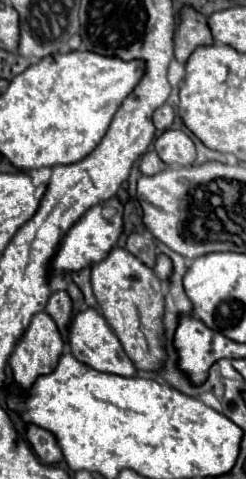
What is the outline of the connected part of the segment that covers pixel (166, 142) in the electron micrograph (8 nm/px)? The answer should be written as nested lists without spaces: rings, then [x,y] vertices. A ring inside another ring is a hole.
[[[166,130],[162,136],[156,138],[154,148],[166,164],[188,166],[196,160],[194,142],[182,130]]]

